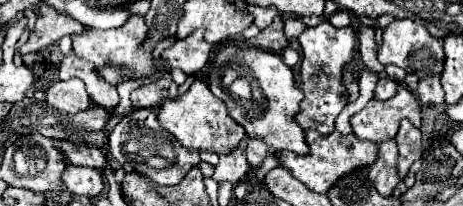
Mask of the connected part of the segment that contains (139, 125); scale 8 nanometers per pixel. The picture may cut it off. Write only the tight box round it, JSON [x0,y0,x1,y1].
[108,109,200,185]

